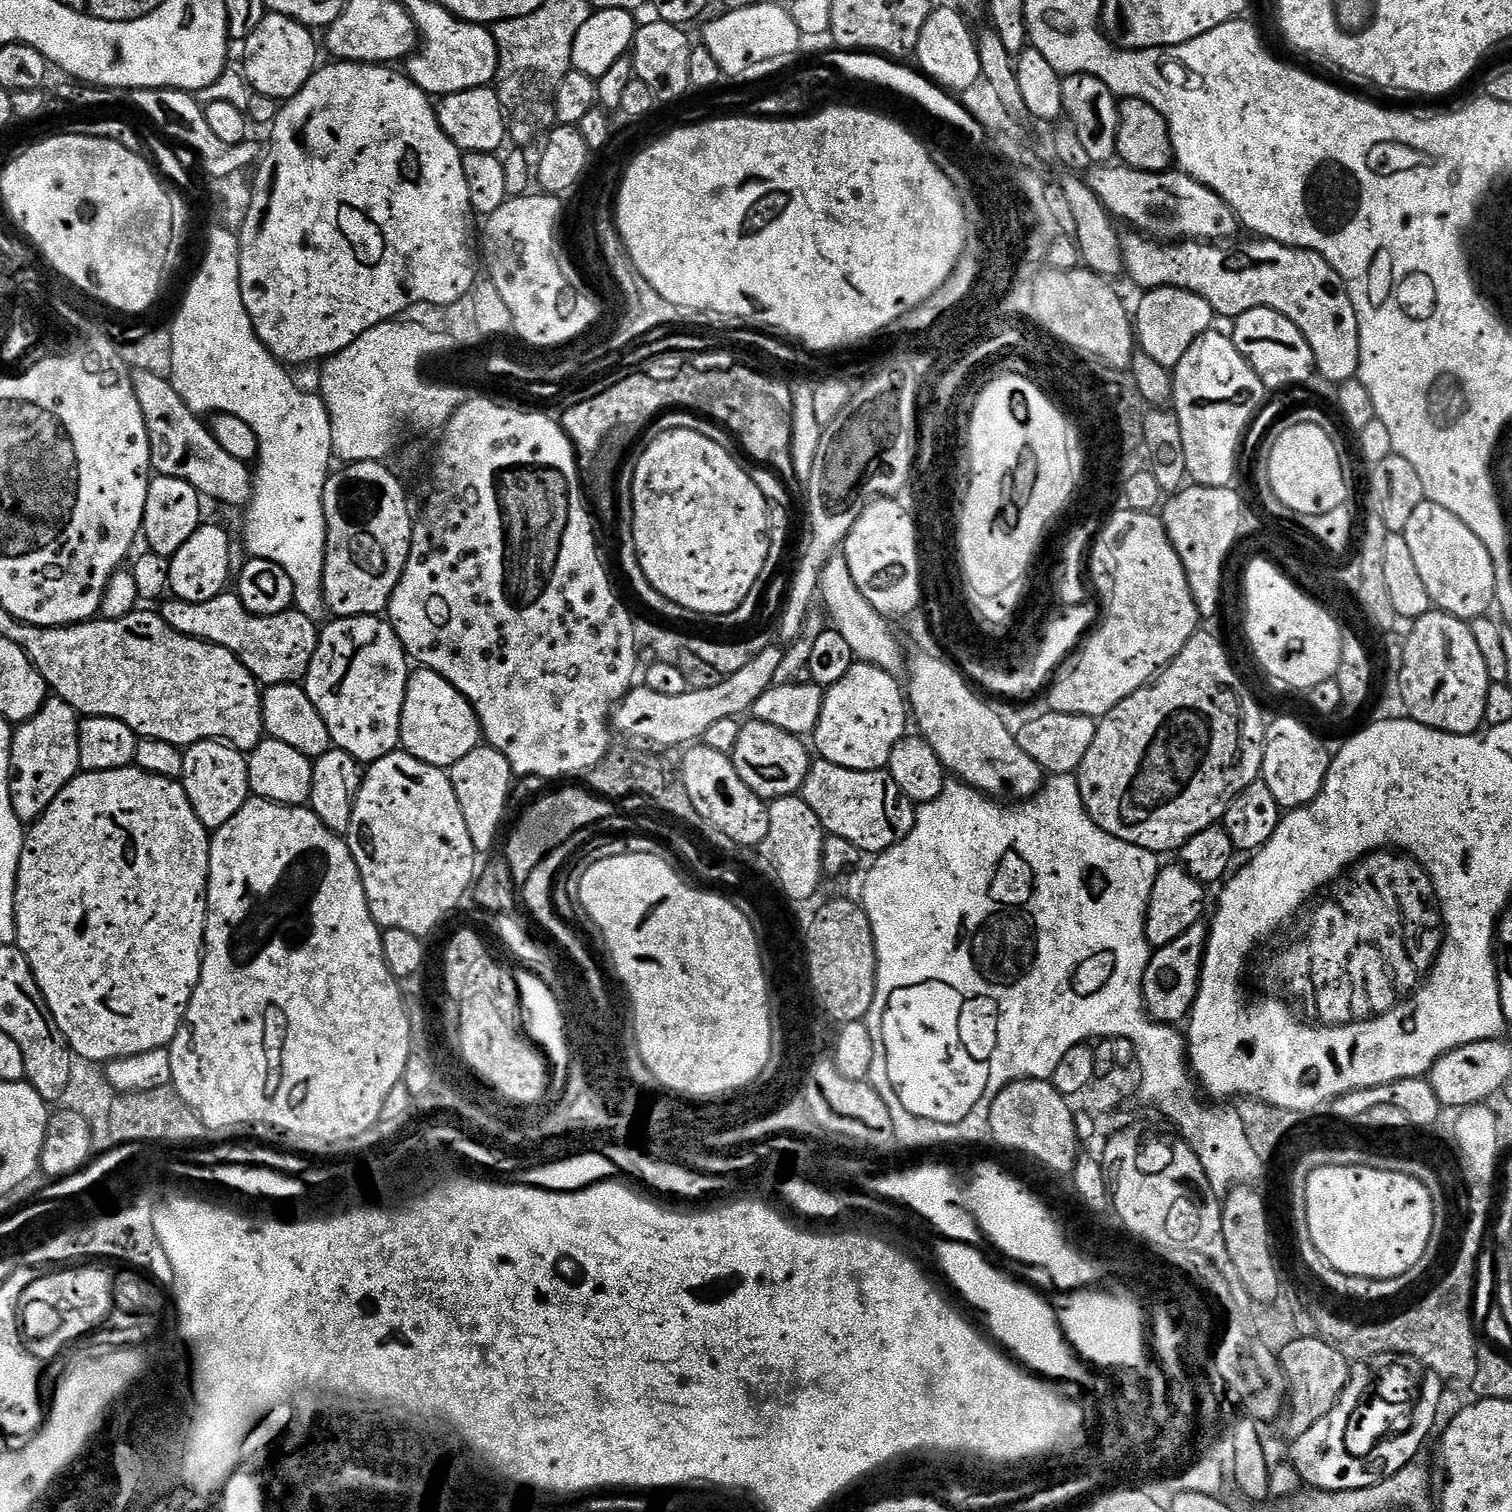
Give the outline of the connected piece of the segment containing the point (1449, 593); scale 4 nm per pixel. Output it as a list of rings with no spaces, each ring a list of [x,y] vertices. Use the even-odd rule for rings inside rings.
[[[1425,499],[1418,510],[1414,510],[1410,522],[1406,522],[1403,535],[1410,546],[1418,575],[1422,577],[1422,583],[1439,611],[1448,612],[1465,622],[1487,616],[1493,611],[1496,603],[1494,562],[1488,547],[1482,546],[1482,538],[1478,538],[1478,534],[1474,534],[1462,518]]]

